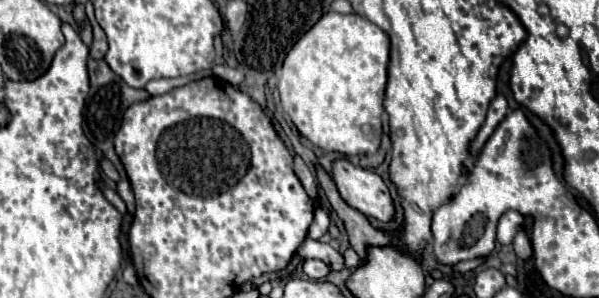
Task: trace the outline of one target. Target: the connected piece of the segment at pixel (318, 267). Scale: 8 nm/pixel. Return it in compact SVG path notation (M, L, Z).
M307 259L307 261L303 261L303 271L309 279L323 279L329 273L329 267L323 261Z

